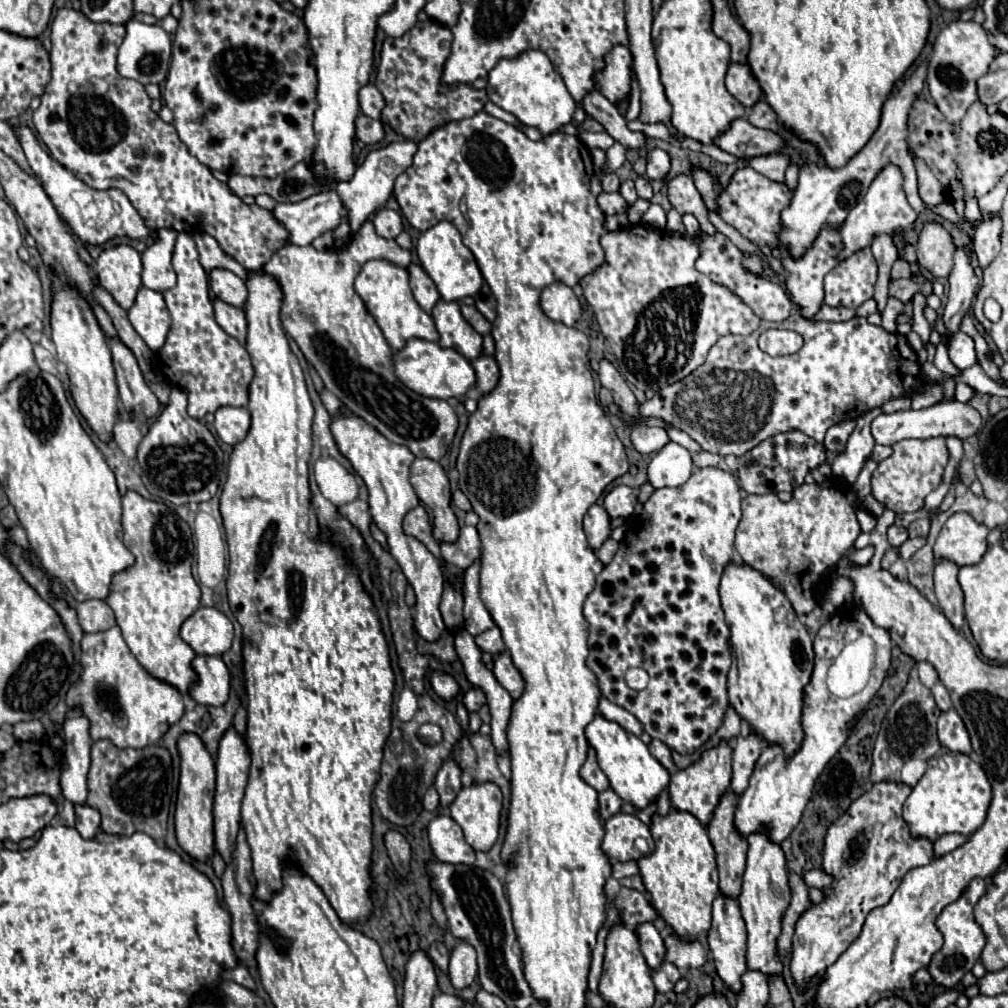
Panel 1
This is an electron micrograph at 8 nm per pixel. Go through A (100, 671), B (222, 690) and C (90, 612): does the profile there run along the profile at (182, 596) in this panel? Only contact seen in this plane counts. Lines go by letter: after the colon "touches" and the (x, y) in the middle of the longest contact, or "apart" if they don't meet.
A: touches (144, 667)
B: touches (197, 675)
C: touches (112, 610)

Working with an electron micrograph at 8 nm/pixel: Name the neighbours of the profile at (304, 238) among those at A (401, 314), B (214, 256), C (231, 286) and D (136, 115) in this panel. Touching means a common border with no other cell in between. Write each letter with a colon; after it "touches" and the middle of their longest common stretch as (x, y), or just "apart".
A: apart
B: apart
C: apart
D: touches (281, 225)

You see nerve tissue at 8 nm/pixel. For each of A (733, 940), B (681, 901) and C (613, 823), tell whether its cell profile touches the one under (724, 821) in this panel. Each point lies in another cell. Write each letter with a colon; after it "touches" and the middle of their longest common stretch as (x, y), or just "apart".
A: touches (728, 896)
B: touches (714, 858)
C: apart

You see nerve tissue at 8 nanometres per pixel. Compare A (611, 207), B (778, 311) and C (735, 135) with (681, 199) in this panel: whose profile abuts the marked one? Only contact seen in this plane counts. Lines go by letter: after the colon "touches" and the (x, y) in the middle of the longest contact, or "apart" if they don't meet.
A: apart
B: touches (708, 233)
C: apart

